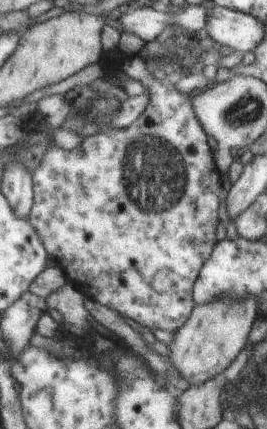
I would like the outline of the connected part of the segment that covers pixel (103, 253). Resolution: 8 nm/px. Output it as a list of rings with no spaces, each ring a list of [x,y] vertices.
[[[136,54],[135,56],[126,56],[120,69],[128,77],[139,81],[151,94],[151,100],[144,112],[132,124],[127,128],[107,128],[104,132],[96,132],[88,136],[88,139],[84,139],[84,143],[72,151],[64,151],[62,147],[52,145],[52,149],[46,152],[44,161],[33,175],[35,201],[31,209],[30,223],[36,228],[38,237],[43,239],[44,247],[47,247],[48,253],[52,255],[55,263],[63,268],[68,281],[75,284],[85,296],[114,309],[120,316],[128,317],[128,319],[148,327],[152,332],[162,329],[174,333],[190,319],[190,315],[197,305],[194,301],[196,279],[198,279],[205,262],[210,259],[210,255],[215,250],[214,247],[218,244],[222,179],[220,179],[221,173],[214,161],[213,151],[208,145],[206,131],[204,131],[202,123],[198,121],[198,115],[194,111],[190,95],[164,83],[160,76],[149,72],[143,65],[146,65],[144,59],[141,58],[141,55]]]

